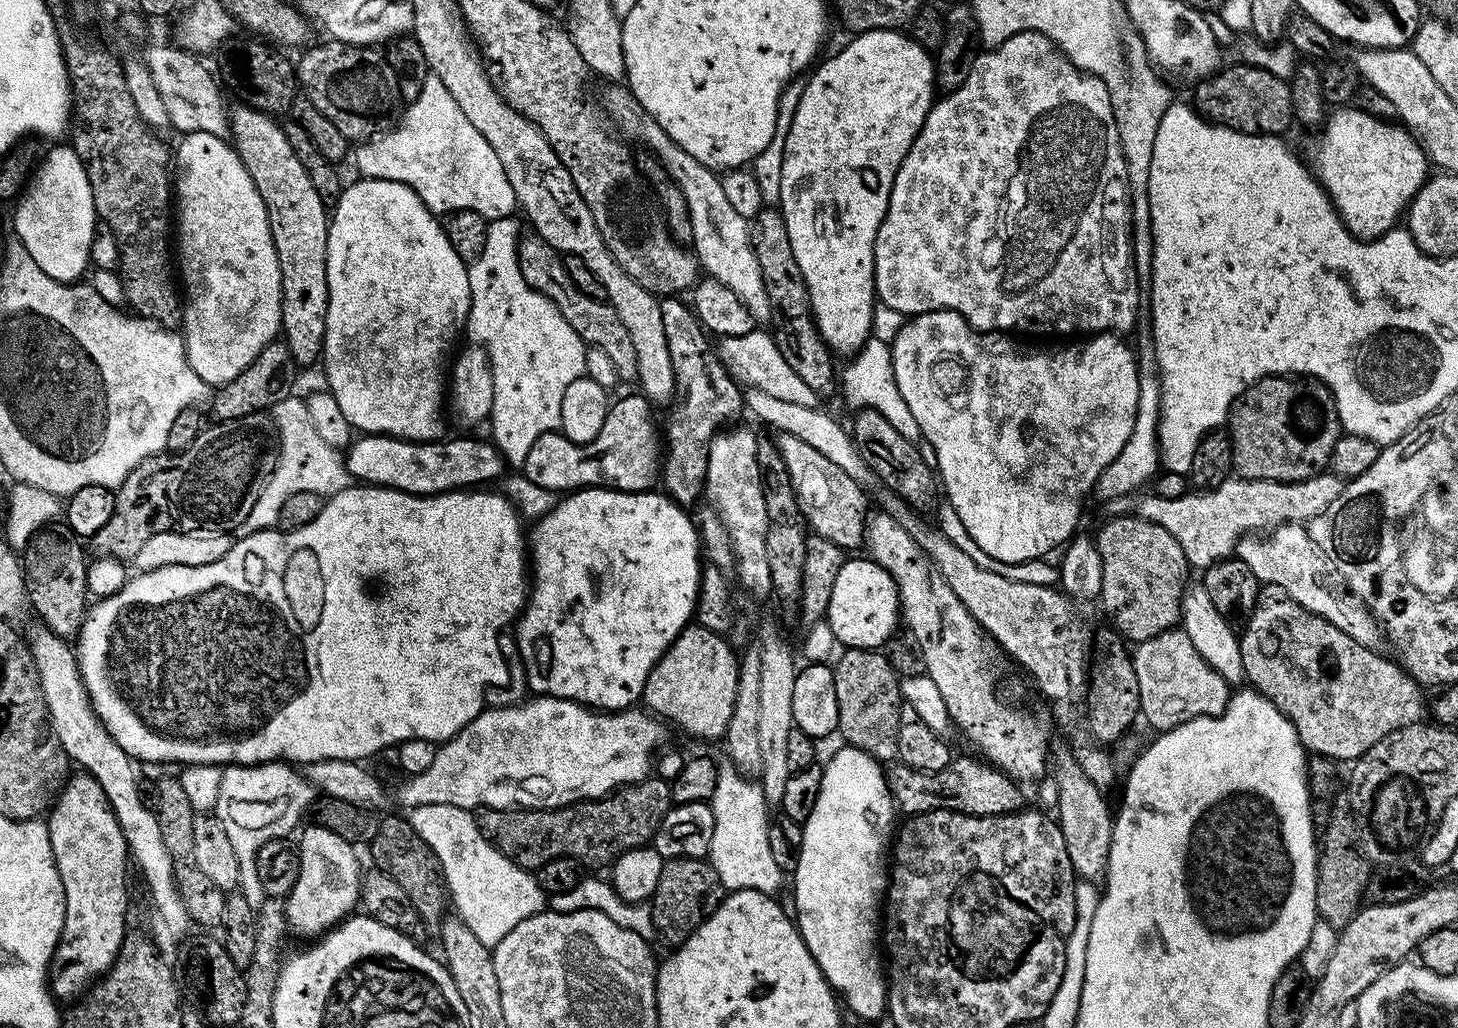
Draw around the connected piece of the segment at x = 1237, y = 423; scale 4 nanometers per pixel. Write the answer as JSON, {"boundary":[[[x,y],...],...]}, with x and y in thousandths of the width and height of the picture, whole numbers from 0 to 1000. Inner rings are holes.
{"boundary":[[[870,364],[866,370],[861,371],[861,374],[857,374],[853,381],[848,388],[845,395],[845,400],[842,403],[841,410],[841,419],[845,429],[845,453],[847,462],[851,467],[876,467],[880,471],[887,471],[891,467],[895,467],[899,463],[903,463],[904,460],[909,458],[912,454],[913,440],[915,438],[916,431],[918,430],[920,423],[919,408],[916,392],[914,386],[914,380],[905,370],[899,368],[890,368],[886,364]]]}

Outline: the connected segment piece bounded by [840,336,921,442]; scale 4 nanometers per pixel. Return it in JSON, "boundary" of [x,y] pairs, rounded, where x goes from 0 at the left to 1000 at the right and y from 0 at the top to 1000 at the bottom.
{"boundary":[[[602,327],[596,328],[595,334],[589,339],[582,354],[576,364],[576,384],[580,393],[588,401],[592,397],[602,399],[612,414],[622,428],[628,430],[632,427],[631,415],[624,402],[624,395],[616,380],[615,369],[613,368],[611,336]]]}

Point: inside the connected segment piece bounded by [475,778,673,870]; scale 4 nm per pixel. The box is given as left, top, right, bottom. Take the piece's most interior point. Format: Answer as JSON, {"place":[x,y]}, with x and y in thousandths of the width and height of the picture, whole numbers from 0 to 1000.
{"place":[407,808]}

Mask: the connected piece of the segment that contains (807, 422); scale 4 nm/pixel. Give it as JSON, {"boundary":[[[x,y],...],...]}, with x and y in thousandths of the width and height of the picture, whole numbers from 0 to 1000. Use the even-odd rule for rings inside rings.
{"boundary":[[[513,377],[510,381],[510,392],[514,402],[516,401],[519,406],[532,416],[532,419],[545,422],[546,426],[549,426],[550,430],[555,431],[558,438],[563,439],[567,446],[569,446],[569,449],[579,456],[580,461],[590,472],[595,472],[595,467],[599,468],[600,466],[599,459],[594,453],[593,447],[591,446],[590,439],[587,436],[581,415],[580,413],[578,415],[575,410],[564,400],[564,397],[538,391],[535,387],[529,387],[528,383],[519,377]]]}

